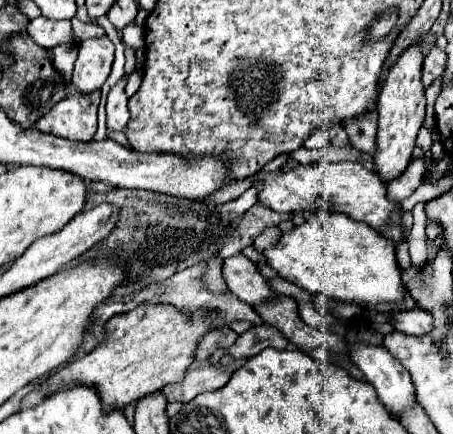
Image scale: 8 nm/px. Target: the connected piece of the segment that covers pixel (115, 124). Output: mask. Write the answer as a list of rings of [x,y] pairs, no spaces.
[[[123,76],[107,96],[107,128],[109,130],[125,130],[129,122],[129,108],[127,108],[127,94],[125,94],[127,76]]]

